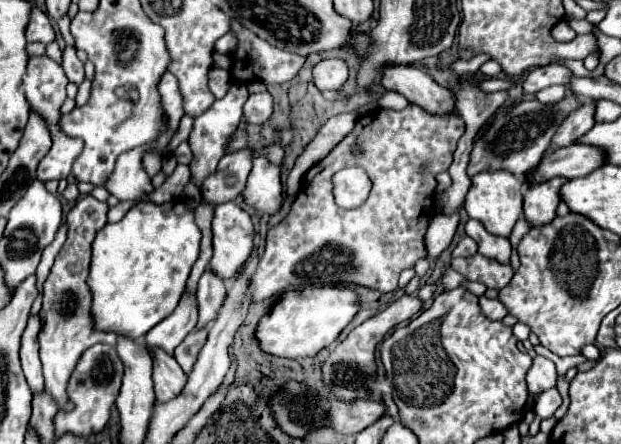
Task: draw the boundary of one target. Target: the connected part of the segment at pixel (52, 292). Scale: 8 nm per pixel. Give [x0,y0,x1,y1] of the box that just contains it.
[40,196,118,410]

